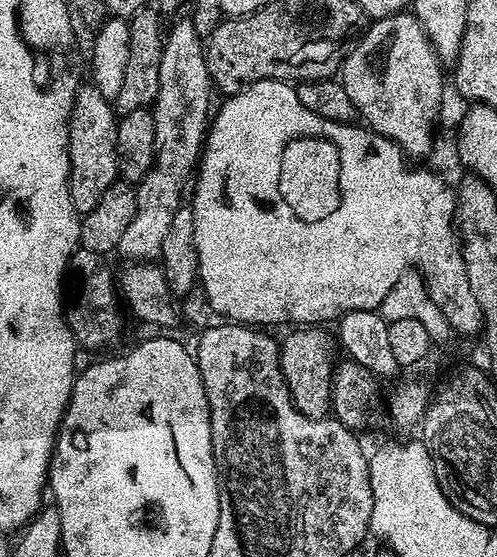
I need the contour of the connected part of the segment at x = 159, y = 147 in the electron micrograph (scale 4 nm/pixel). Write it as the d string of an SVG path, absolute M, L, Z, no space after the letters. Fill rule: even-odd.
M183 19L165 33L157 99L151 109L155 128L155 161L137 183L133 223L129 223L125 235L121 235L117 250L118 256L128 257L128 262L155 263L161 258L165 234L173 224L173 215L177 215L180 205L184 204L189 182L203 152L209 114L213 109L211 93L213 86L207 70L204 38L197 35L189 19Z

